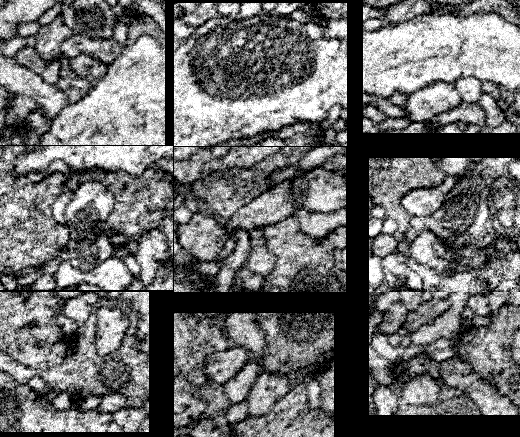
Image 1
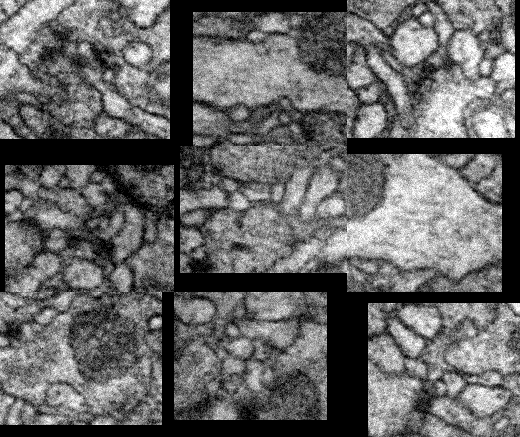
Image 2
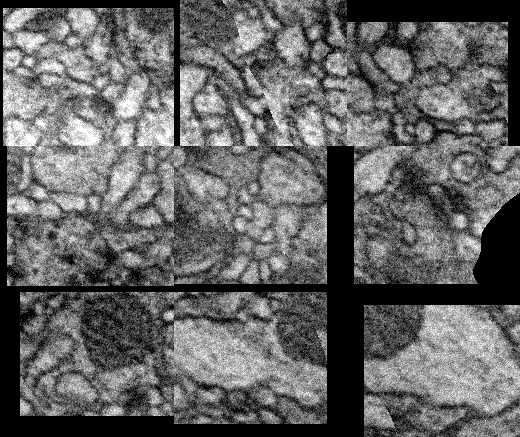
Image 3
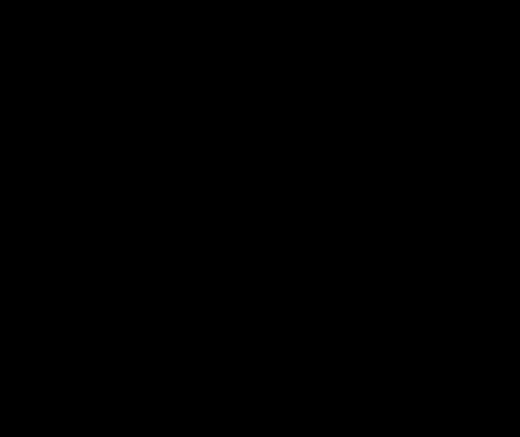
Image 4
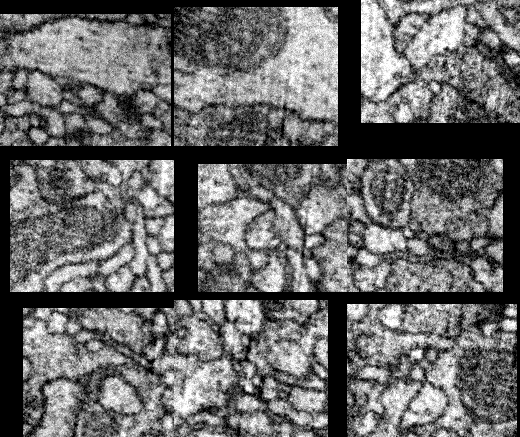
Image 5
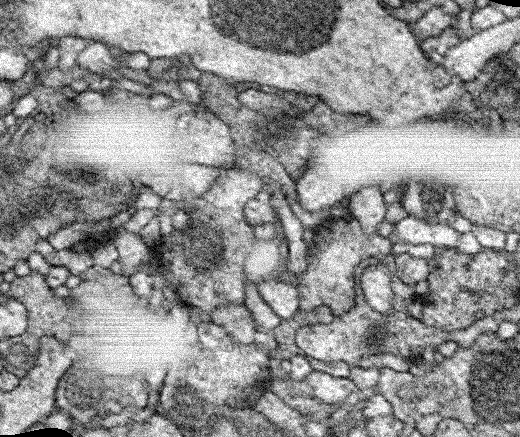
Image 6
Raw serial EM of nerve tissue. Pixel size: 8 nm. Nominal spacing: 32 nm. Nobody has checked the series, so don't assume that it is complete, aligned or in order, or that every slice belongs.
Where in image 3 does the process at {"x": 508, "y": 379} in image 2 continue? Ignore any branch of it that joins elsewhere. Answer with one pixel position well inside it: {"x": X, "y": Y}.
{"x": 491, "y": 131}

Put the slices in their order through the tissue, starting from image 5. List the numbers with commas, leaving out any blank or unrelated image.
5, 3, 6, 2, 1

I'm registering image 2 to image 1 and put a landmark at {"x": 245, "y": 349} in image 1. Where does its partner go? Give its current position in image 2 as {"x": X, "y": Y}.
{"x": 398, "y": 308}

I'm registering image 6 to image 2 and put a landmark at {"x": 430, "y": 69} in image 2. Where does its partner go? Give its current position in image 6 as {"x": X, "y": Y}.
{"x": 330, "y": 220}

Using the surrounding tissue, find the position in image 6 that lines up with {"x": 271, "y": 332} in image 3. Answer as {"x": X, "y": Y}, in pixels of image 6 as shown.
{"x": 202, "y": 6}

